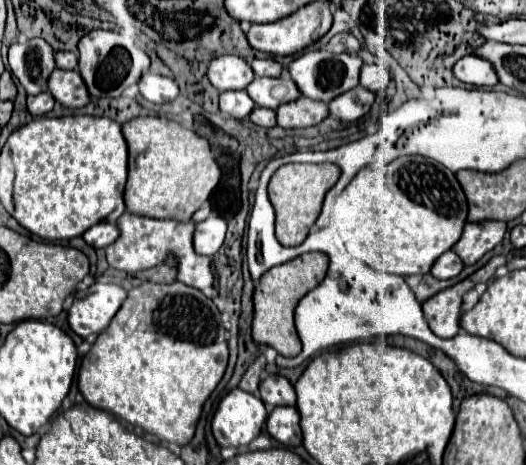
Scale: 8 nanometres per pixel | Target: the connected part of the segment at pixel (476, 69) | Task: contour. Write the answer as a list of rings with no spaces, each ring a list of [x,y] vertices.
[[[472,55],[462,57],[454,65],[454,75],[460,81],[470,83],[470,85],[478,85],[478,87],[494,87],[494,85],[498,85],[496,69],[492,69],[492,65],[488,65],[488,61],[484,61],[482,57],[472,57]]]

